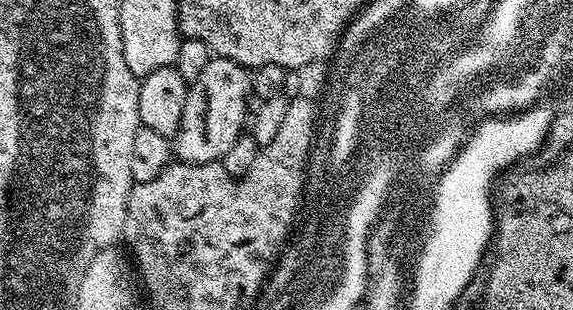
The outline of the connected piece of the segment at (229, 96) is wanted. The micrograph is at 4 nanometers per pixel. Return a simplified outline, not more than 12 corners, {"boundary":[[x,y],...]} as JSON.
{"boundary":[[210,57],[188,83],[180,161],[220,162],[251,114],[246,67]]}

